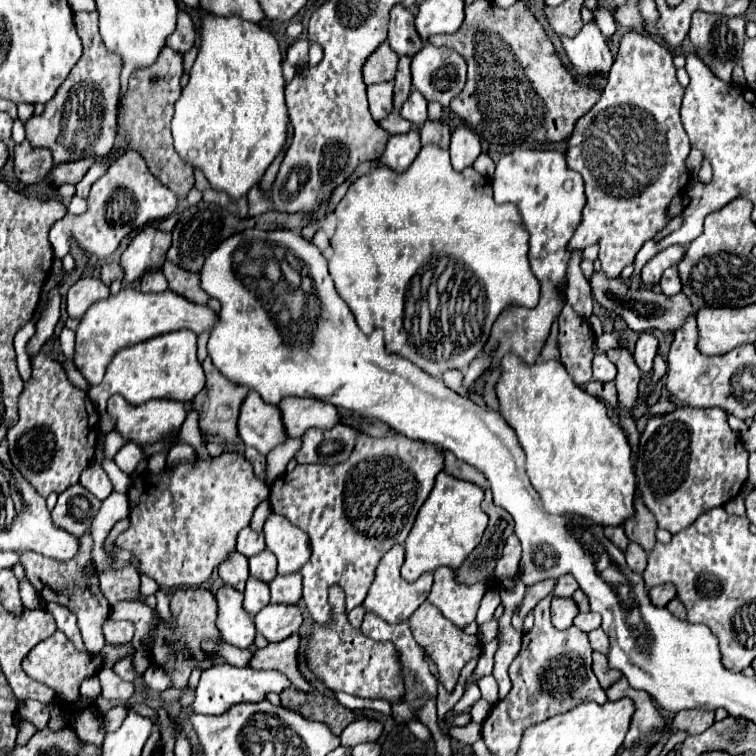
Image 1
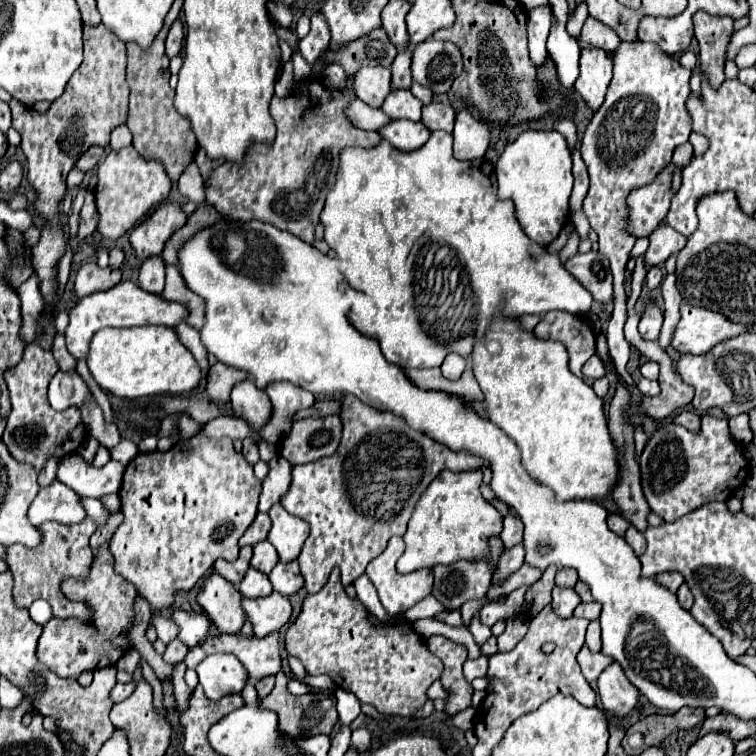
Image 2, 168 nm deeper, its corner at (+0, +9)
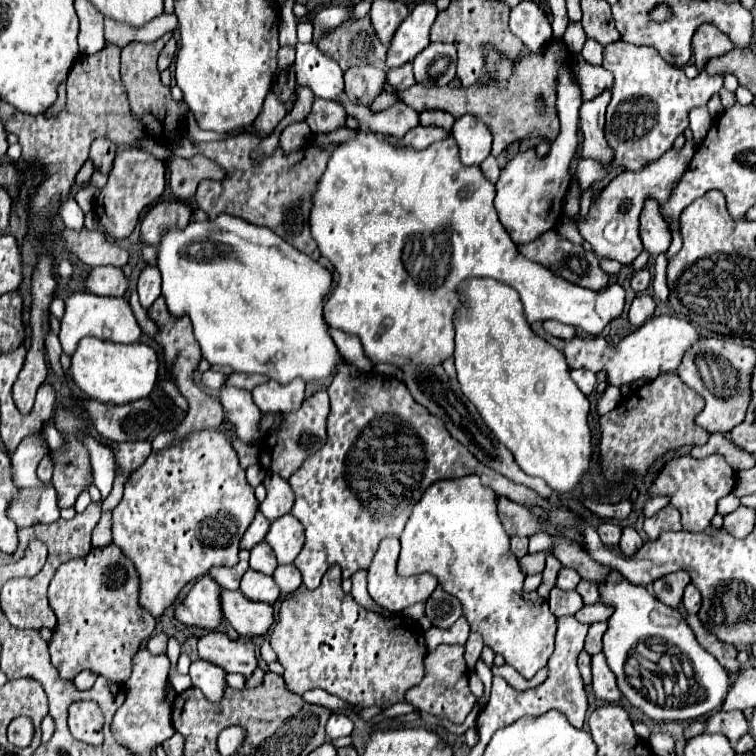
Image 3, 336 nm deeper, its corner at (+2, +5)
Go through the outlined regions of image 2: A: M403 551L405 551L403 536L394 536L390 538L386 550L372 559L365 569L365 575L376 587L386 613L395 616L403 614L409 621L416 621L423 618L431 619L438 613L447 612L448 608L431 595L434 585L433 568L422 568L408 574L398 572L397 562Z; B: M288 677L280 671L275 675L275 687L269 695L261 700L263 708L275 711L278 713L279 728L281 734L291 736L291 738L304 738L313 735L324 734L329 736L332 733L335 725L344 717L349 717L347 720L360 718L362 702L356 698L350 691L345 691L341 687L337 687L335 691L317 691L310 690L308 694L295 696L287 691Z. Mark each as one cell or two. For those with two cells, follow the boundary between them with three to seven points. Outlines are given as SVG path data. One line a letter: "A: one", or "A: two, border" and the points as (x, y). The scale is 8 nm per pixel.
A: two, border (430, 594), (427, 594), (402, 613)
B: two, border (335, 691), (337, 715), (341, 719)

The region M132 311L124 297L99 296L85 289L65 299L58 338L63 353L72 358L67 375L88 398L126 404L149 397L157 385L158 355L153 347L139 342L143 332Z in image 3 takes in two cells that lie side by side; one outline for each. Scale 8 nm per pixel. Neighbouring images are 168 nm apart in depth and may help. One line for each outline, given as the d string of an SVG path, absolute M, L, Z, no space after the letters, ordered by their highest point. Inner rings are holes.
M85 289L71 293L65 299L64 316L59 320L58 338L63 353L73 355L80 339L86 336L122 344L139 342L143 332L132 311L128 300L124 297L99 296Z
M86 336L80 339L71 355L67 375L88 398L102 403L126 404L149 397L157 385L159 358L149 345L142 342L122 344Z

